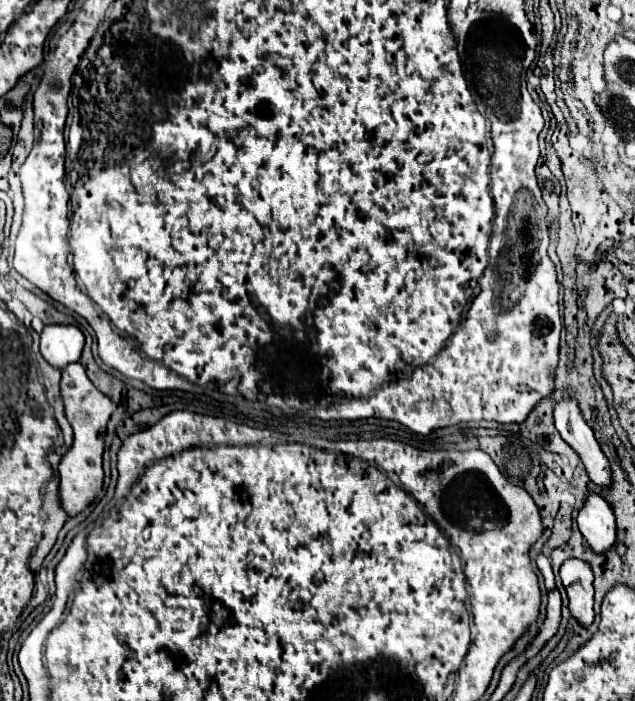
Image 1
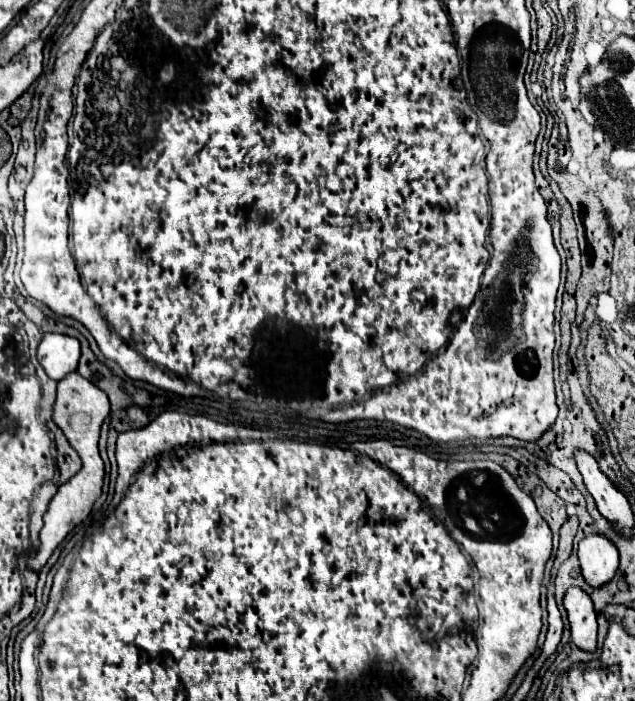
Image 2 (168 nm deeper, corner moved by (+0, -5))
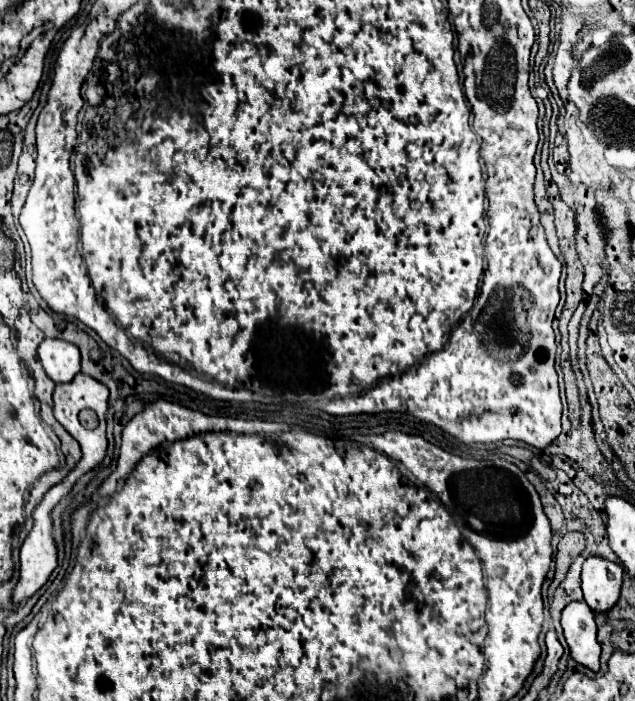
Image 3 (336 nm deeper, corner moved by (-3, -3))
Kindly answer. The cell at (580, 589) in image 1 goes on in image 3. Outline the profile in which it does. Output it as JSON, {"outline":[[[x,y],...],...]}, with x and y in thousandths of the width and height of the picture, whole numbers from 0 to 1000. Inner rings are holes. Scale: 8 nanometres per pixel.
{"outline":[[[904,856],[888,867],[885,896],[898,922],[898,936],[939,959],[945,953],[945,919],[939,913],[935,873],[920,856]]]}

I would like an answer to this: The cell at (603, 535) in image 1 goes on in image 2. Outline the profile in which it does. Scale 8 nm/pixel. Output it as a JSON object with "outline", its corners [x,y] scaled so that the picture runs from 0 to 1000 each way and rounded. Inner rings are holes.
{"outline":[[[931,762],[912,773],[912,802],[921,830],[934,839],[946,839],[969,822],[975,810],[972,782],[946,762]]]}

